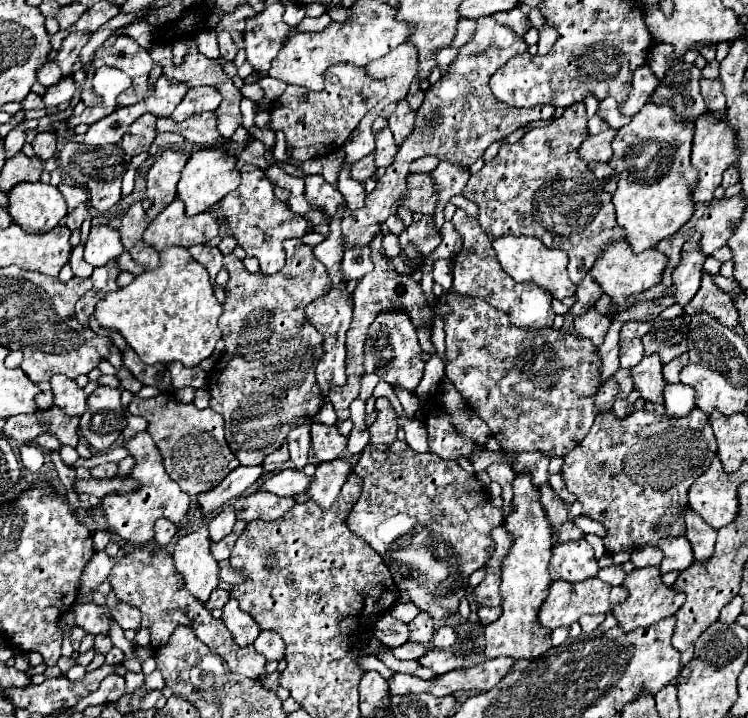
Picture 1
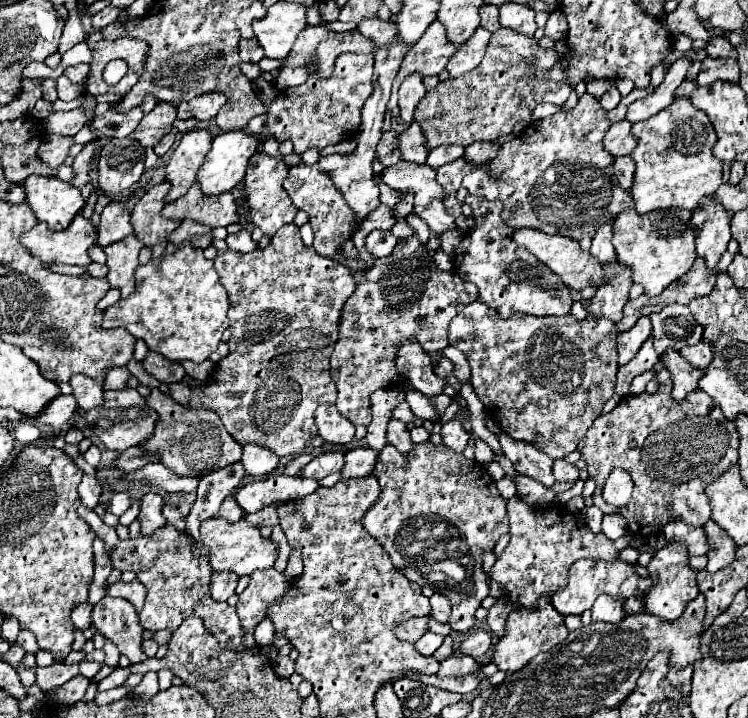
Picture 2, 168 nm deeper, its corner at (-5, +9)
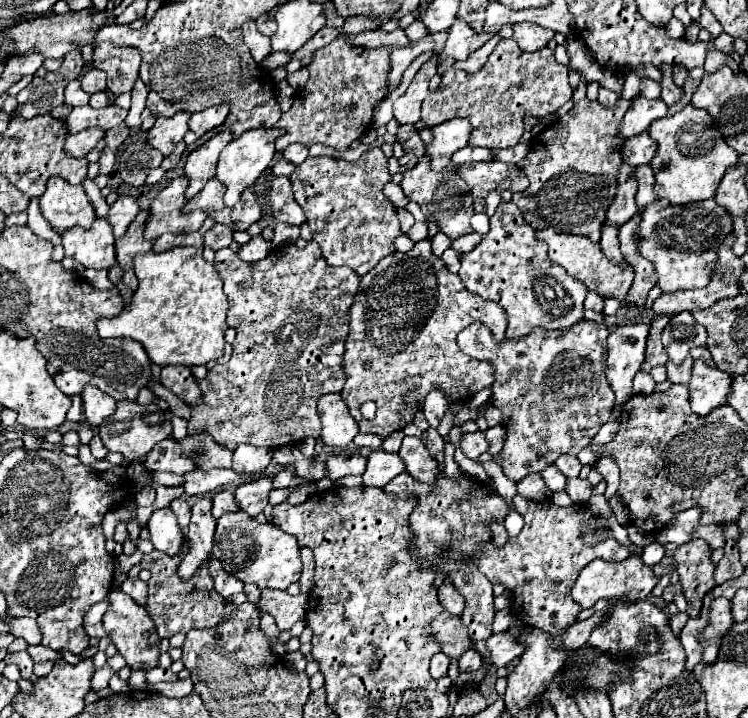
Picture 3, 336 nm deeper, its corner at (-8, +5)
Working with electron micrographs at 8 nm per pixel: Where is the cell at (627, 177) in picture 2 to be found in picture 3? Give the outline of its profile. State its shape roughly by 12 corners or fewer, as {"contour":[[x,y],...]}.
{"contour":[[650,165],[636,167],[640,209],[654,203],[654,173]]}

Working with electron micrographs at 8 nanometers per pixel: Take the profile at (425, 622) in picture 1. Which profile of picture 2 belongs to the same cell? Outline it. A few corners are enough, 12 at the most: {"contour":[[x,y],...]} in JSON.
{"contour":[[441,593],[431,595],[431,615],[447,623],[451,603]]}

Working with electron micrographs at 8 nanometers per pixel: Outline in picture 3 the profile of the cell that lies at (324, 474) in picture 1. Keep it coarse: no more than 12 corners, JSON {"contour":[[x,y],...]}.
{"contour":[[372,451],[364,485],[384,487],[406,465],[400,455]]}

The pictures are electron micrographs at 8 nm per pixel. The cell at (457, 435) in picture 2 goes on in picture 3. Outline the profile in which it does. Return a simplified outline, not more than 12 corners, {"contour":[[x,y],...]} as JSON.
{"contour":[[466,433],[460,447],[466,457],[476,461],[488,451],[484,433]]}

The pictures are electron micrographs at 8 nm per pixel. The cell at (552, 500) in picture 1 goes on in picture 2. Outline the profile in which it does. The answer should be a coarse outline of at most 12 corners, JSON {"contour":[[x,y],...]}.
{"contour":[[561,459],[555,461],[555,481],[577,481],[579,471]]}

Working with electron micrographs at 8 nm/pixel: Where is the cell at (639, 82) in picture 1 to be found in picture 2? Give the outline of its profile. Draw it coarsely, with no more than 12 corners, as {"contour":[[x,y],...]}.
{"contour":[[585,93],[529,123],[463,187],[503,203],[511,229],[571,237],[633,207]]}

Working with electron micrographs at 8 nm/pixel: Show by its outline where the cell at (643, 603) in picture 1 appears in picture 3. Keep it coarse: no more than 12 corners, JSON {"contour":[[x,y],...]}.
{"contour":[[702,539],[680,545],[674,561],[690,617],[716,587],[712,549]]}

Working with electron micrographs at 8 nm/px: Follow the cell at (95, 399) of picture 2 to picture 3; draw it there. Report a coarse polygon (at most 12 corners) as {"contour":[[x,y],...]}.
{"contour":[[94,385],[82,391],[84,417],[94,427],[116,411],[116,401]]}

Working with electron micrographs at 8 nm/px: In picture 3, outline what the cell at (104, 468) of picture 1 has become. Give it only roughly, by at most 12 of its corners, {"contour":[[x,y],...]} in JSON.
{"contour":[[174,439],[158,443],[144,461],[148,471],[184,475],[196,457]]}

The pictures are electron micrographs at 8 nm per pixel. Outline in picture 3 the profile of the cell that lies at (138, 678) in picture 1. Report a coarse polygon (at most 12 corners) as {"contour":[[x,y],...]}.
{"contour":[[110,591],[106,635],[130,669],[158,667],[160,637],[146,609]]}

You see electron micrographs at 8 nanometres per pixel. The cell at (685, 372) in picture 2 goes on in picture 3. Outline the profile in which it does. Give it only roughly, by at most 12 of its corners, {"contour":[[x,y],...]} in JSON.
{"contour":[[696,359],[690,405],[708,415],[726,405],[732,377]]}

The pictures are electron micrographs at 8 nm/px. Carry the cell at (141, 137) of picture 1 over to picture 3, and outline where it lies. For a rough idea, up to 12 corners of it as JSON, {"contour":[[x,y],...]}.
{"contour":[[190,113],[158,117],[148,143],[170,155],[188,131]]}

